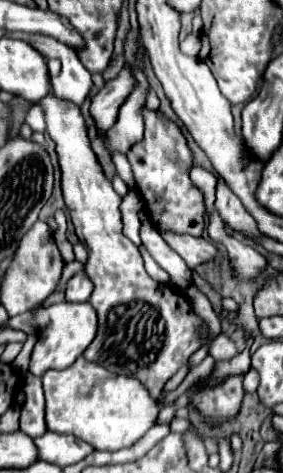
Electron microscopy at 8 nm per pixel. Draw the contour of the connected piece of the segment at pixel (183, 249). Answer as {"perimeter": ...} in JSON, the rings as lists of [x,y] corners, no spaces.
{"perimeter":[[[158,229],[158,233],[186,261],[186,265],[190,269],[194,269],[200,263],[208,263],[216,257],[214,243],[210,243],[202,237],[178,235],[178,233],[172,233],[172,231],[162,231],[162,229]]]}

